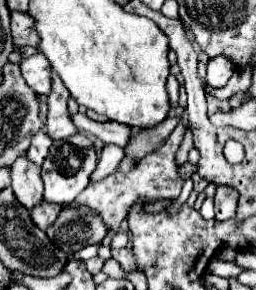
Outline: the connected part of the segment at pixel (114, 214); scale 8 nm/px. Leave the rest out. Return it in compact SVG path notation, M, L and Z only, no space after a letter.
M179 125L175 127L175 131L167 137L167 141L163 143L163 147L159 147L157 151L153 151L151 155L143 157L131 171L127 173L113 173L107 179L99 181L99 183L91 183L71 205L67 207L91 207L93 211L97 211L105 223L105 227L113 233L119 231L119 225L127 219L131 207L137 201L159 201L159 199L169 199L173 195L179 197L181 187L183 187L183 179L179 177L179 167L175 163L175 151L179 149L183 135L187 131L187 125Z

